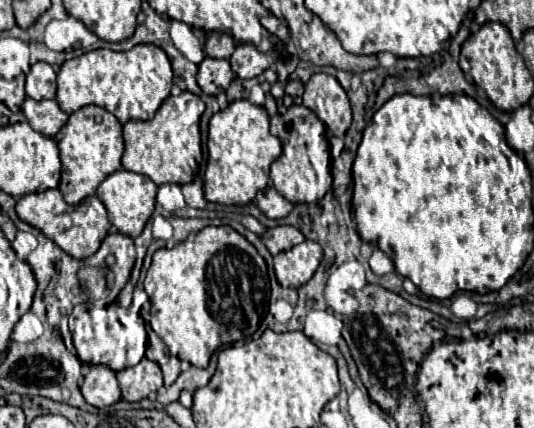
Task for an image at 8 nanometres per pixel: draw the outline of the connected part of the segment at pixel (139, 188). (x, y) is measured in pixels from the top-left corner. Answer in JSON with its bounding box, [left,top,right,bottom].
[97,169,157,237]

